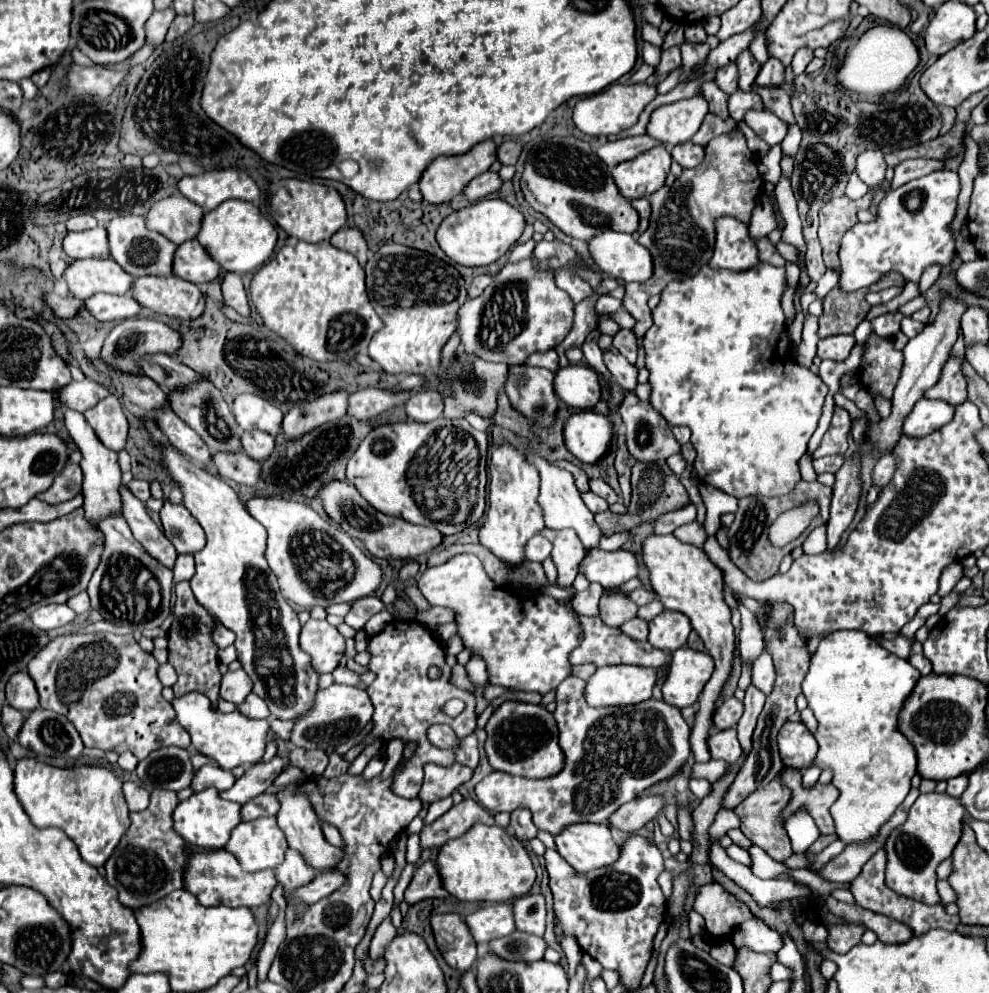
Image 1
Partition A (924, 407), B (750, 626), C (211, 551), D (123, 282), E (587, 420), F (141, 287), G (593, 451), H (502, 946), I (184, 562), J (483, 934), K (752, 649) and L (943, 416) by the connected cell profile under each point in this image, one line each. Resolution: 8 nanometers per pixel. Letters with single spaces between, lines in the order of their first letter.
A L
B K
C
D
E G
F
H
I
J

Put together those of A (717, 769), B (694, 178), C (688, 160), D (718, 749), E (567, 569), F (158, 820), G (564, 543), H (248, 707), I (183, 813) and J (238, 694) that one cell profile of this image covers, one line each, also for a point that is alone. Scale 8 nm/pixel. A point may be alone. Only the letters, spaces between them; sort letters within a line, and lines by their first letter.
A
B
C
D
E G
F
H
I
J

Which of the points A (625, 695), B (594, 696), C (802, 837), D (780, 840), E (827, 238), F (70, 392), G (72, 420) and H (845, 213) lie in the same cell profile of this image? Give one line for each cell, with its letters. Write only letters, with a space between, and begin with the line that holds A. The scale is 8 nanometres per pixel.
A B
C
D
E H
F
G

